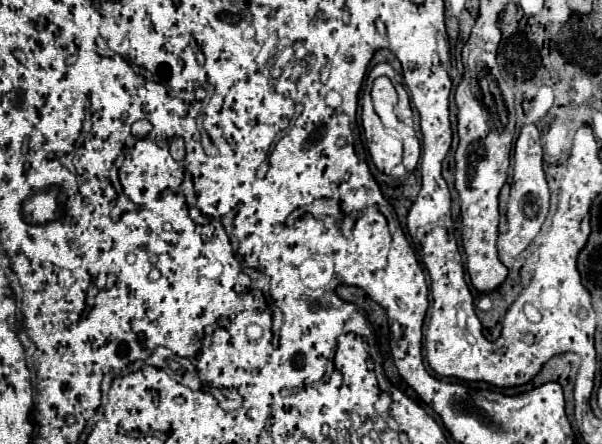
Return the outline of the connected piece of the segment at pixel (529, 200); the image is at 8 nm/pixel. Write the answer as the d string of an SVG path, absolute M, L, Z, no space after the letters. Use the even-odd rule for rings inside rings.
M535 124L523 126L517 142L515 142L515 154L513 154L513 182L511 182L511 194L507 204L507 232L499 238L499 250L517 256L521 254L537 236L541 230L545 216L549 212L549 186L543 172L543 152L539 142L539 130Z

